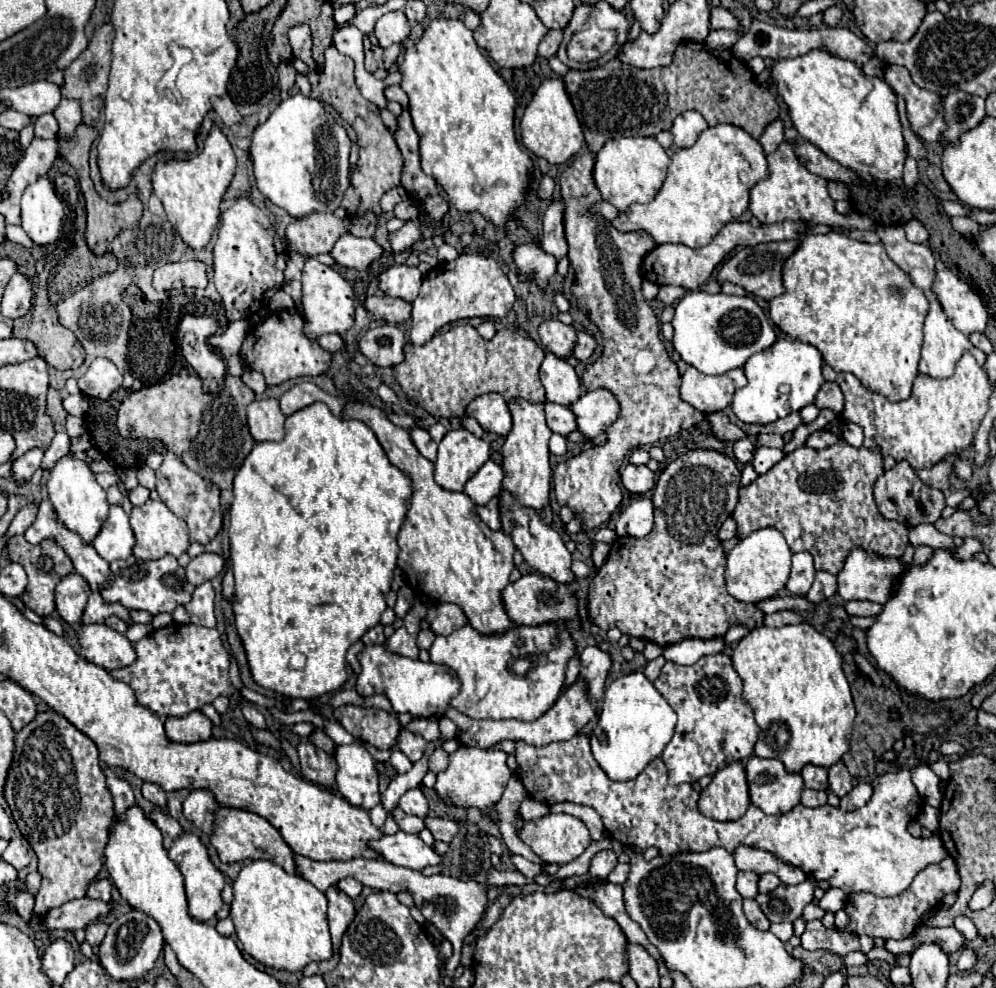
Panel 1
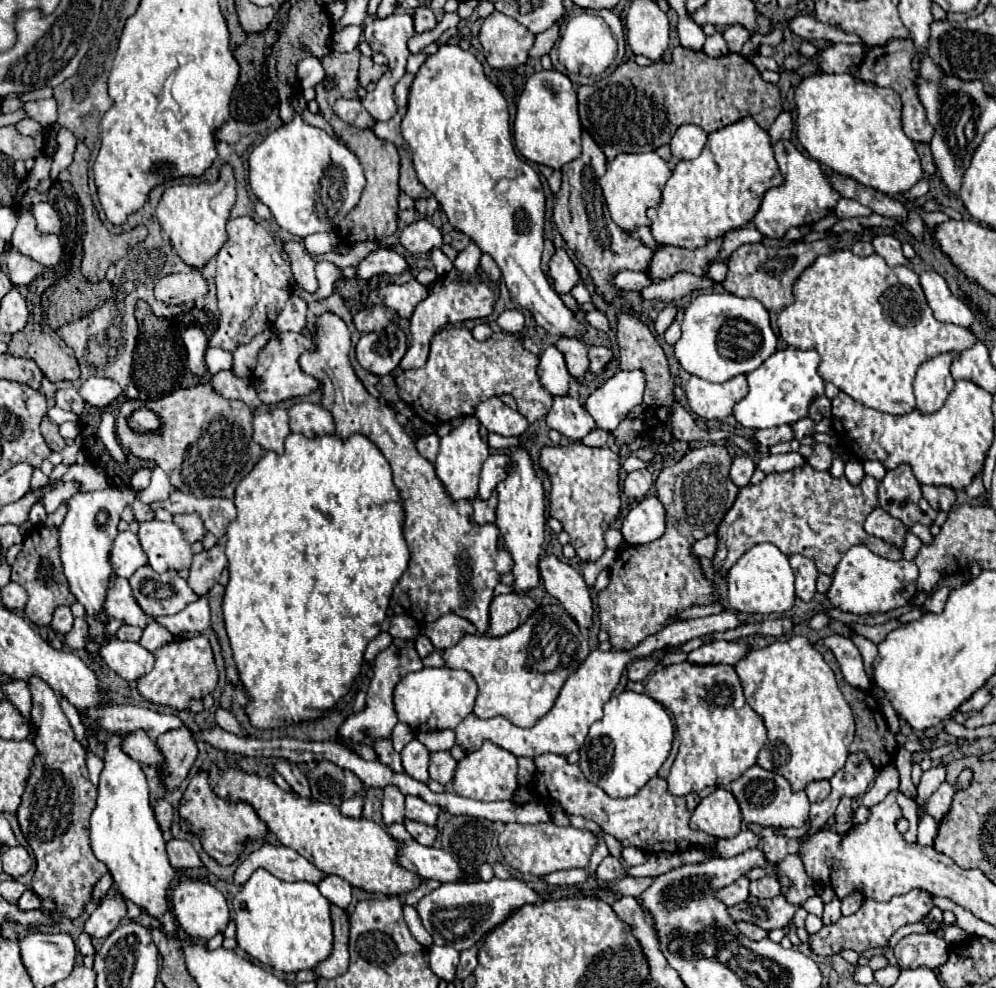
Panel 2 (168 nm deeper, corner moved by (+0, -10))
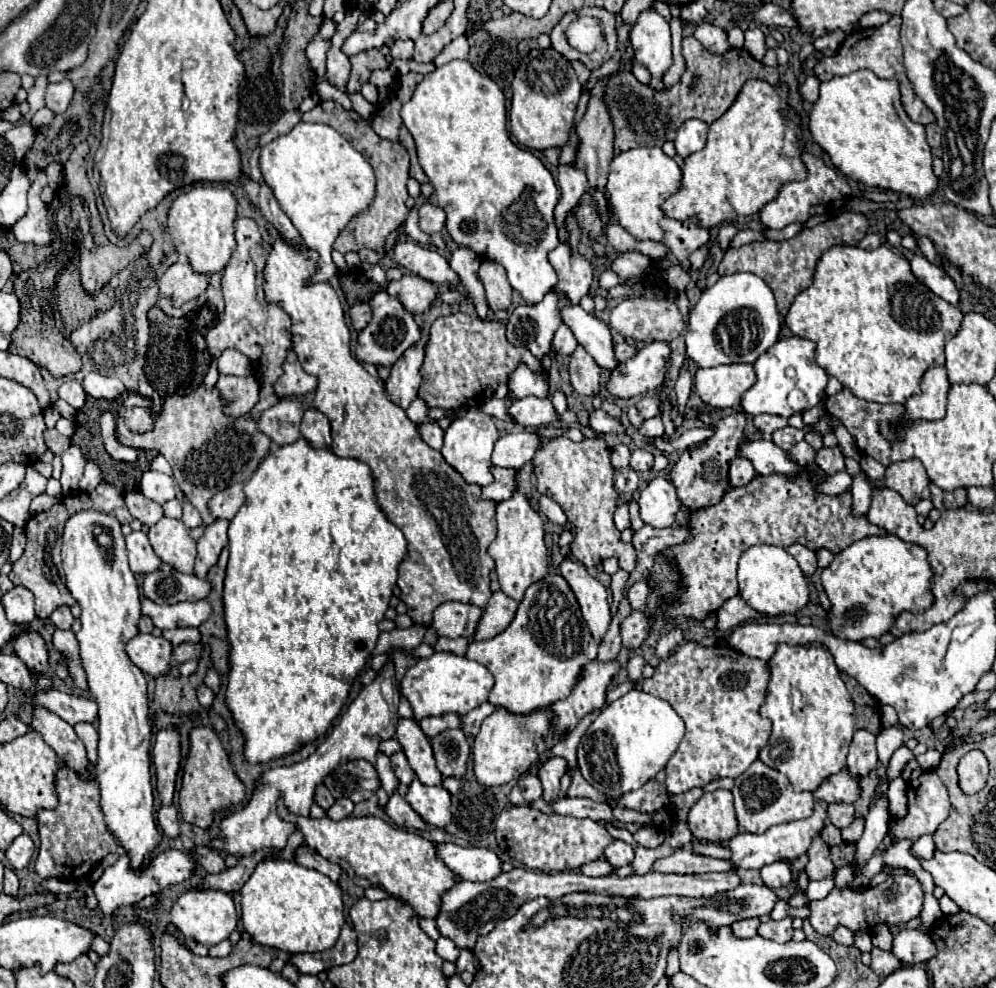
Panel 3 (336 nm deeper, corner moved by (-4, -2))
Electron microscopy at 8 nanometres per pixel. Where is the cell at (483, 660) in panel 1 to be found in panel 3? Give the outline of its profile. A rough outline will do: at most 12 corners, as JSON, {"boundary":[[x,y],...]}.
{"boundary":[[550,572],[510,626],[466,656],[490,704],[528,714],[568,698],[598,644]]}

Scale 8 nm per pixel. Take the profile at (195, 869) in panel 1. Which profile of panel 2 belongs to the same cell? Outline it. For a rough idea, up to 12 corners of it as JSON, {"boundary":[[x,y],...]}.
{"boundary":[[180,870],[172,912],[190,938],[224,932],[224,894]]}

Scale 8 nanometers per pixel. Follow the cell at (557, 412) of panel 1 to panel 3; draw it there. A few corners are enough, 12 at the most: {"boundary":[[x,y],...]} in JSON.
{"boundary":[[604,410],[590,412],[596,434],[624,434],[620,418]]}

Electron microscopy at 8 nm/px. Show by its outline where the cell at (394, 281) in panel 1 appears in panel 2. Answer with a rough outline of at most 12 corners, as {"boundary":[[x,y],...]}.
{"boundary":[[418,280],[388,284],[378,296],[400,318],[410,318],[428,296]]}

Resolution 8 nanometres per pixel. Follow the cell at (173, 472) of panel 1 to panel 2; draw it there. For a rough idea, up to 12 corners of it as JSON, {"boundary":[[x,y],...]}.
{"boundary":[[176,514],[174,524],[188,544],[202,542],[206,532],[200,516]]}

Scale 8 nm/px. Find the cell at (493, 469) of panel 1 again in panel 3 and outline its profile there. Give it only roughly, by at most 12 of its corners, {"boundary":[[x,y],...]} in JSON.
{"boundary":[[528,430],[504,434],[492,464],[520,470],[542,438]]}

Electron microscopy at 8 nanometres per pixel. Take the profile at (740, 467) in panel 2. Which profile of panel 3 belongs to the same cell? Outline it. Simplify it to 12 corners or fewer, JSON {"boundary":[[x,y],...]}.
{"boundary":[[738,456],[730,462],[732,488],[746,486],[756,470],[750,460]]}

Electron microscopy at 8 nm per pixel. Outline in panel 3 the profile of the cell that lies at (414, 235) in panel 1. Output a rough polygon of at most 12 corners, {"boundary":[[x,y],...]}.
{"boundary":[[430,202],[420,206],[420,228],[426,234],[440,232],[446,214]]}

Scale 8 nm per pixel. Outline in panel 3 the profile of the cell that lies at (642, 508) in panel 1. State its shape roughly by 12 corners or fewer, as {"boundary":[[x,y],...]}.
{"boundary":[[664,476],[650,480],[638,506],[644,524],[668,528],[682,504]]}

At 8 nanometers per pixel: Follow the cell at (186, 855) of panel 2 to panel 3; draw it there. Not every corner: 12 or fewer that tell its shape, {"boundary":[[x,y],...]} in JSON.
{"boundary":[[204,848],[198,850],[198,862],[208,874],[220,874],[228,868],[224,858]]}

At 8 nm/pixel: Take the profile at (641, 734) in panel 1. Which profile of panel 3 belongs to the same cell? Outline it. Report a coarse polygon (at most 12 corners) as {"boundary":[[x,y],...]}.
{"boundary":[[634,688],[578,744],[578,768],[618,798],[652,780],[684,722]]}

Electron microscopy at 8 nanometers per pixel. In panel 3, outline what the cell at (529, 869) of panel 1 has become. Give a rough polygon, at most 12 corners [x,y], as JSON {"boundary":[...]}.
{"boundary":[[606,858],[582,866],[586,876],[608,876],[614,868]]}

